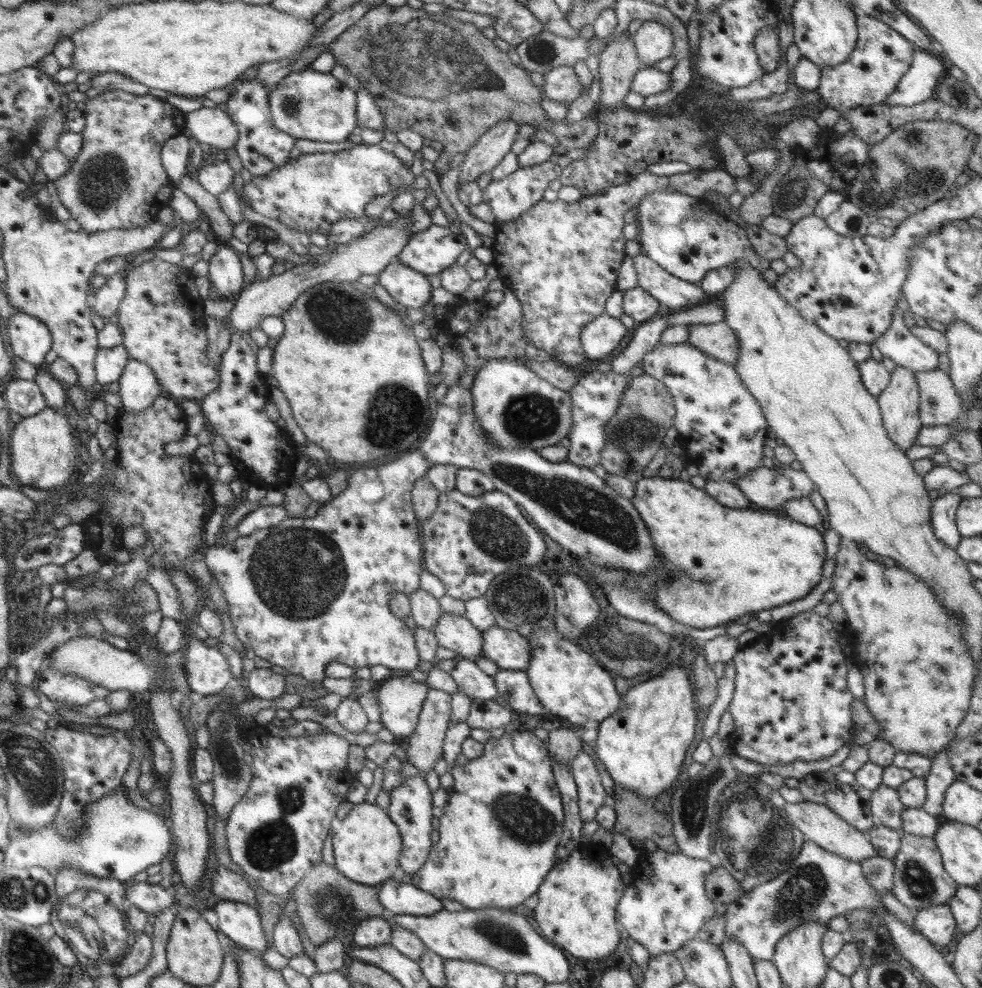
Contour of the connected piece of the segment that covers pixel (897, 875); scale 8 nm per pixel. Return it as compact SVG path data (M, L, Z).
M901 832L901 845L894 861L893 894L914 913L934 905L947 905L959 885L943 867L934 837Z

